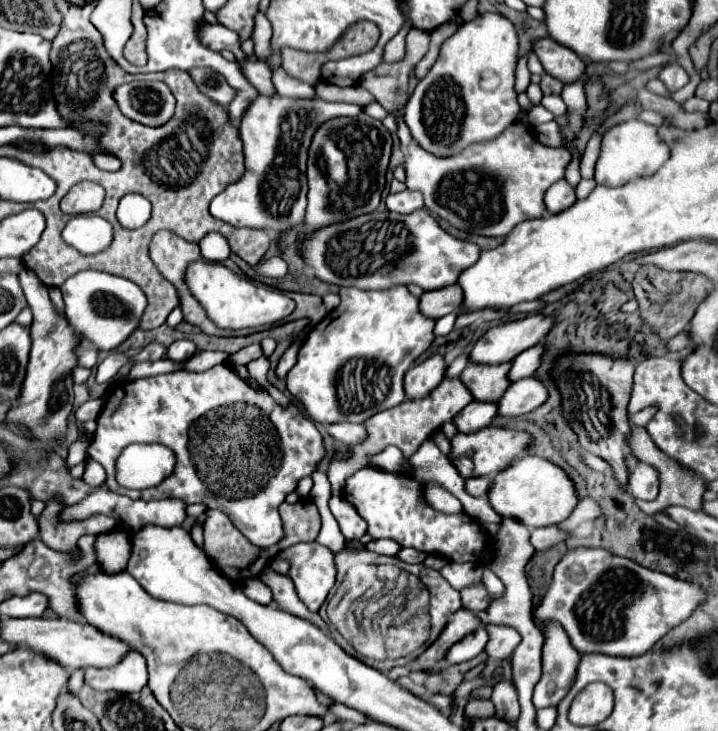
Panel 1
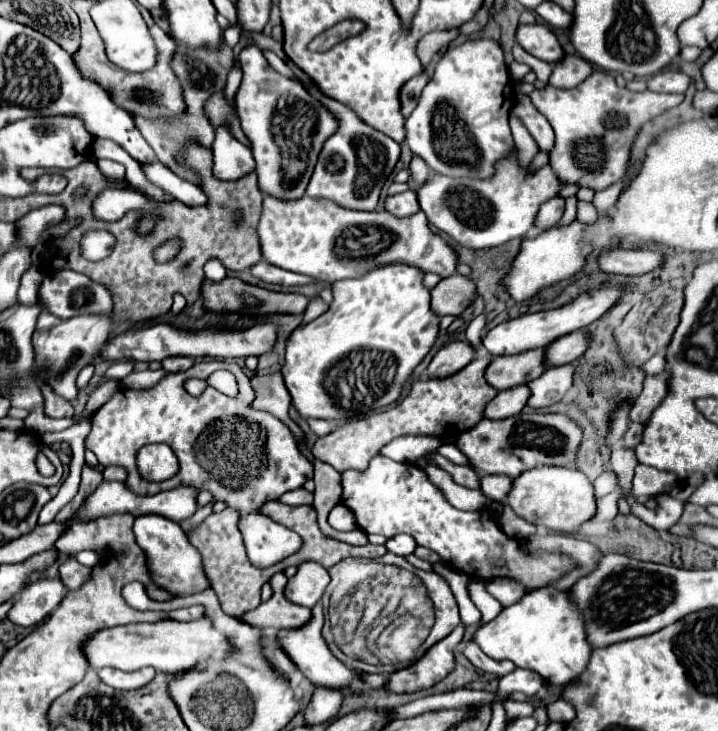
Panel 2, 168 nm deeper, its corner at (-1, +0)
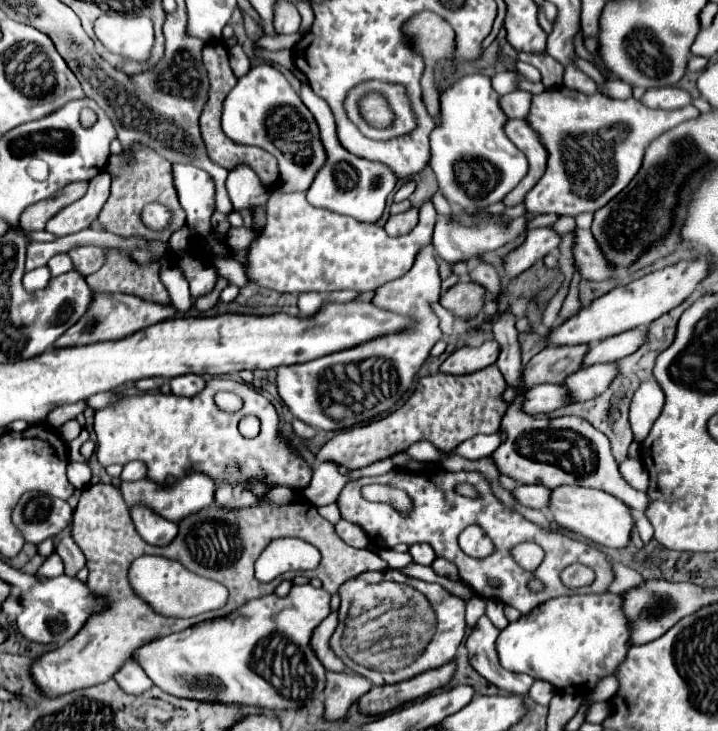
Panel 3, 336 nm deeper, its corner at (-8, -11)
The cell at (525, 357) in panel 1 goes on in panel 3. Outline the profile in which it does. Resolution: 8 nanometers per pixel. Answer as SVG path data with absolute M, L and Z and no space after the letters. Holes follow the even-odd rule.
M629 329L629 331L623 331L621 335L613 335L589 349L589 353L585 355L585 367L595 363L621 361L633 355L633 351L637 351L637 347L641 347L643 341L645 341L643 329Z

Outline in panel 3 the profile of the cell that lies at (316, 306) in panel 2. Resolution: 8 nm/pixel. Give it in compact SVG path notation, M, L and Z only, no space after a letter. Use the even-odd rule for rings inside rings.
M303 293L297 299L297 307L299 307L299 317L311 317L313 311L317 313L323 305L323 295L319 293Z

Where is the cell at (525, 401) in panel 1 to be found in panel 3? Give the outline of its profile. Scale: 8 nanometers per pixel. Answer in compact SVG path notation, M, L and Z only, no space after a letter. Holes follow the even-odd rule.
M601 363L601 365L591 365L573 373L571 377L567 377L565 385L573 393L573 401L589 401L601 395L603 391L607 391L609 383L613 383L617 375L619 375L617 365Z

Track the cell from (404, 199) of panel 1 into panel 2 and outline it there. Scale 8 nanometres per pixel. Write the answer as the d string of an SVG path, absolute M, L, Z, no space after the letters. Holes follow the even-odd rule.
M408 190L404 194L396 194L396 196L388 196L386 198L386 210L398 218L402 216L412 216L414 212L420 210L420 204L418 204L418 198L416 198L416 192Z

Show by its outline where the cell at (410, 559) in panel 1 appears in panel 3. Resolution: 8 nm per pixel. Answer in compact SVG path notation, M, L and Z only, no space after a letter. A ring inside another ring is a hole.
M437 557L435 561L433 561L433 571L437 573L437 575L441 575L441 577L447 577L447 579L457 579L457 581L461 581L461 577L459 577L459 571L457 571L457 567L455 567L455 563L451 563L451 561L447 561L447 559L443 559L443 557Z

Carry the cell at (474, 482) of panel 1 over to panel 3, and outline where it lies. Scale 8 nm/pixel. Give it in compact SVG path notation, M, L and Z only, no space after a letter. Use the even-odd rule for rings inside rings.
M519 485L513 495L521 505L533 507L533 509L547 509L549 505L549 487L545 485Z

